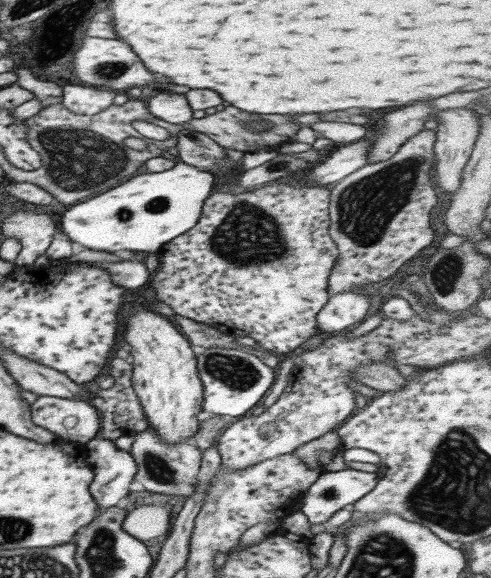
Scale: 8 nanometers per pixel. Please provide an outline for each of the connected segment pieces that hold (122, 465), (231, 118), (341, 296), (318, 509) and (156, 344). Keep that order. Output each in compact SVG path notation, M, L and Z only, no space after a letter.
M99 436L90 438L83 446L87 450L87 462L93 466L93 480L89 494L95 500L99 512L103 512L115 506L123 496L129 492L129 483L136 471L136 462L127 451L121 451L115 447L113 441L102 439Z
M233 106L223 108L221 112L215 114L205 114L203 118L193 118L183 123L185 131L199 132L223 149L230 149L244 153L264 150L269 146L289 142L287 140L287 130L281 128L281 134L273 132L249 132L247 126L243 124L247 118L245 112L235 110Z
M362 290L338 292L329 296L321 310L315 315L320 334L331 335L335 332L351 329L367 317L369 292Z
M349 467L324 471L309 486L302 498L301 511L310 524L323 524L333 512L352 505L365 496L379 480L379 474Z
M146 306L137 308L137 310L133 310L131 314L127 314L127 316L125 316L123 340L125 340L125 342L127 342L129 346L131 346L131 349L129 350L130 355L128 357L128 361L132 364L131 373L132 389L134 390L134 393L137 395L137 400L139 400L139 404L141 405L141 408L145 413L148 422L148 428L153 429L159 435L159 439L161 439L164 443L171 444L185 441L187 438L189 438L190 436L195 434L195 432L197 432L198 421L195 416L196 414L199 414L199 411L201 411L201 404L203 404L202 384L197 374L196 356L193 354L193 351L191 351L192 347L190 346L189 341L175 327L175 324L171 320L165 318L163 315L158 315L157 313L150 311L149 309L146 308Z

